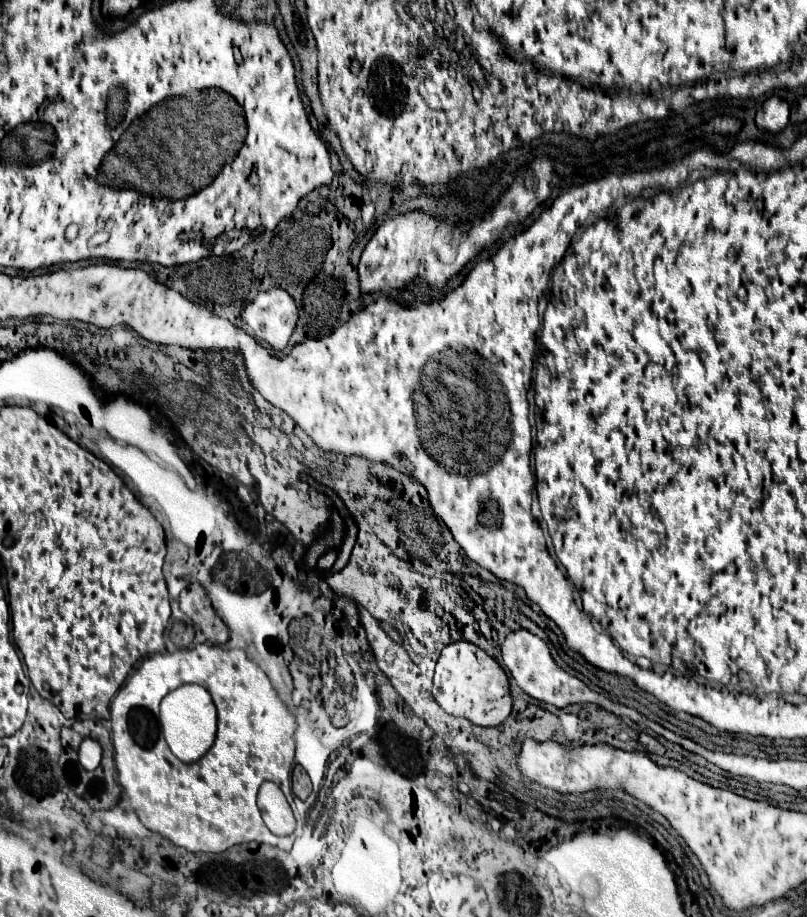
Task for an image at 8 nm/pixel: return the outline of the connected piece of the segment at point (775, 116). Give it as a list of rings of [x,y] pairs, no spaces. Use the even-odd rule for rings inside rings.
[[[770,96],[756,112],[756,124],[760,130],[780,132],[788,124],[788,114],[790,114],[788,102],[778,96]]]

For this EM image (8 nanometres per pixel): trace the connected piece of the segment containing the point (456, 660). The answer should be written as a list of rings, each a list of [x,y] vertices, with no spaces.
[[[464,640],[448,644],[442,650],[434,672],[432,694],[448,714],[466,718],[476,726],[500,726],[512,712],[510,684],[504,670],[482,648]]]

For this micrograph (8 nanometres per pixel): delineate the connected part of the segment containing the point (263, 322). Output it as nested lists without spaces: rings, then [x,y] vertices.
[[[270,288],[244,306],[242,318],[258,340],[264,340],[272,350],[284,350],[298,324],[298,308],[286,290]]]

